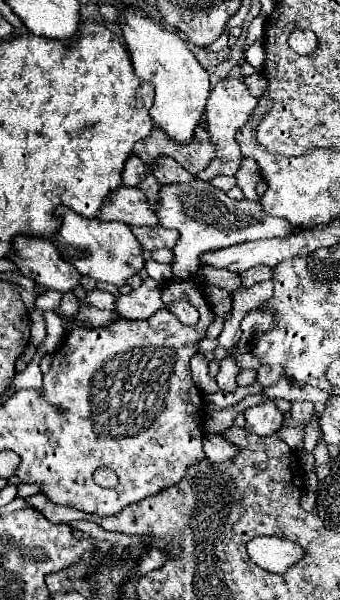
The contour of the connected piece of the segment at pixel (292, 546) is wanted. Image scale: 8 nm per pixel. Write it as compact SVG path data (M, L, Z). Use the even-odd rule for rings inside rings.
M255 537L249 541L247 551L253 563L271 573L285 573L289 567L299 563L301 557L305 557L305 549L297 543L277 537ZM261 541L267 541L265 547L261 547Z

